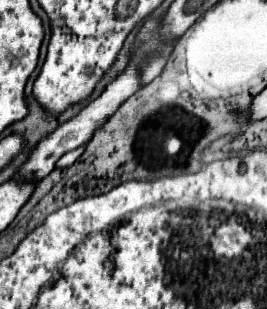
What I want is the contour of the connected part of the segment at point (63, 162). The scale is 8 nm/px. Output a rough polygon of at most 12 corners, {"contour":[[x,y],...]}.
{"contour":[[86,146],[66,152],[58,160],[58,168],[68,168],[80,158]]}

